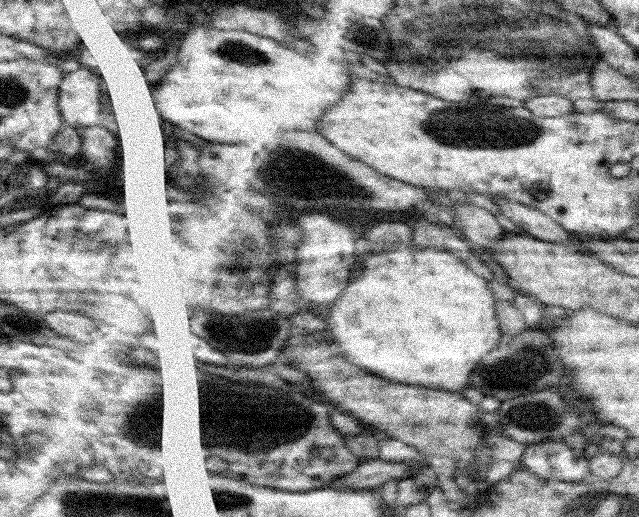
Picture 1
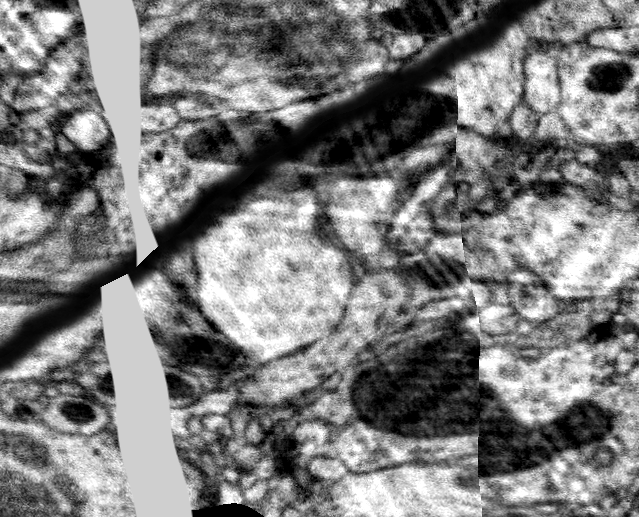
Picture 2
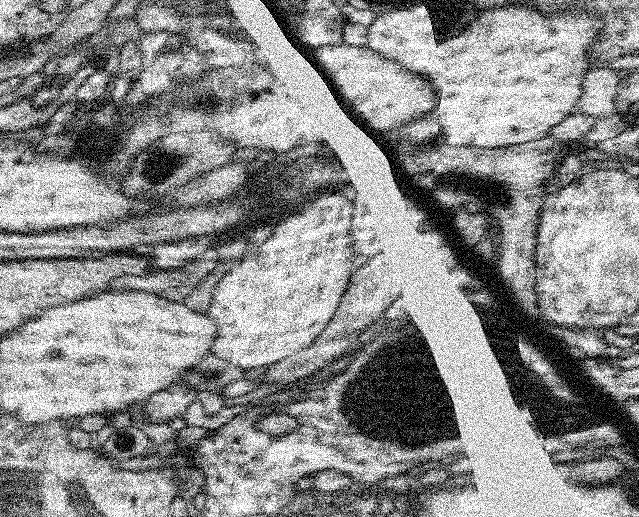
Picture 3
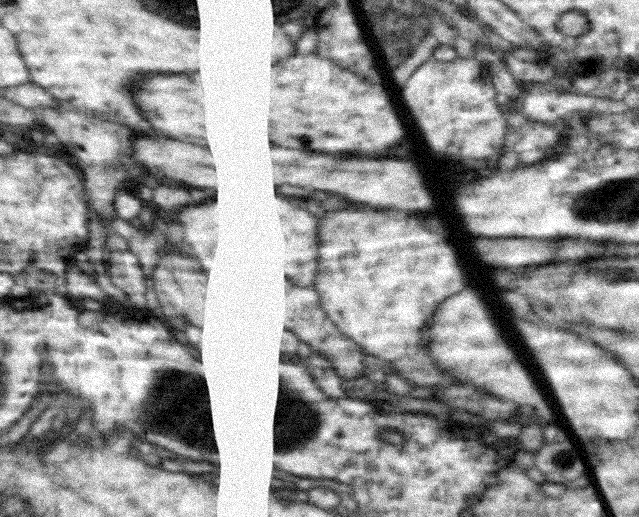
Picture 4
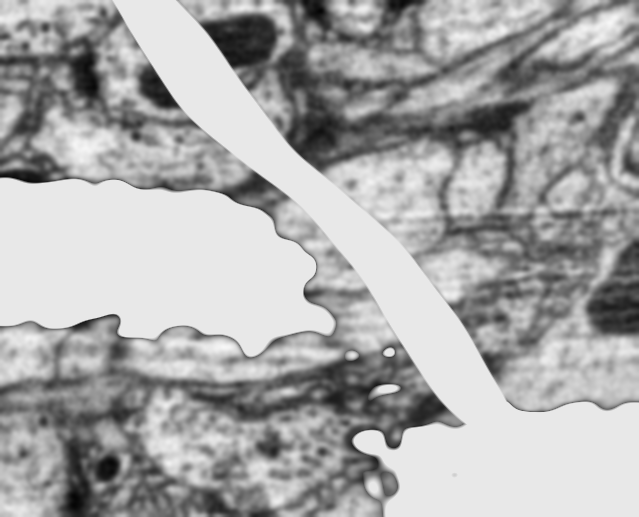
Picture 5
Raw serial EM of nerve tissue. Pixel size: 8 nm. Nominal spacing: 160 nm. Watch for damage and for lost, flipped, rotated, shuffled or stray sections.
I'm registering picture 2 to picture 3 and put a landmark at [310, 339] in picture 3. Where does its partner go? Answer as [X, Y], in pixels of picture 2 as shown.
[334, 321]

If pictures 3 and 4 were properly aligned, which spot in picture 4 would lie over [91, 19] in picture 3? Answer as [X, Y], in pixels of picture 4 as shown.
[538, 48]

